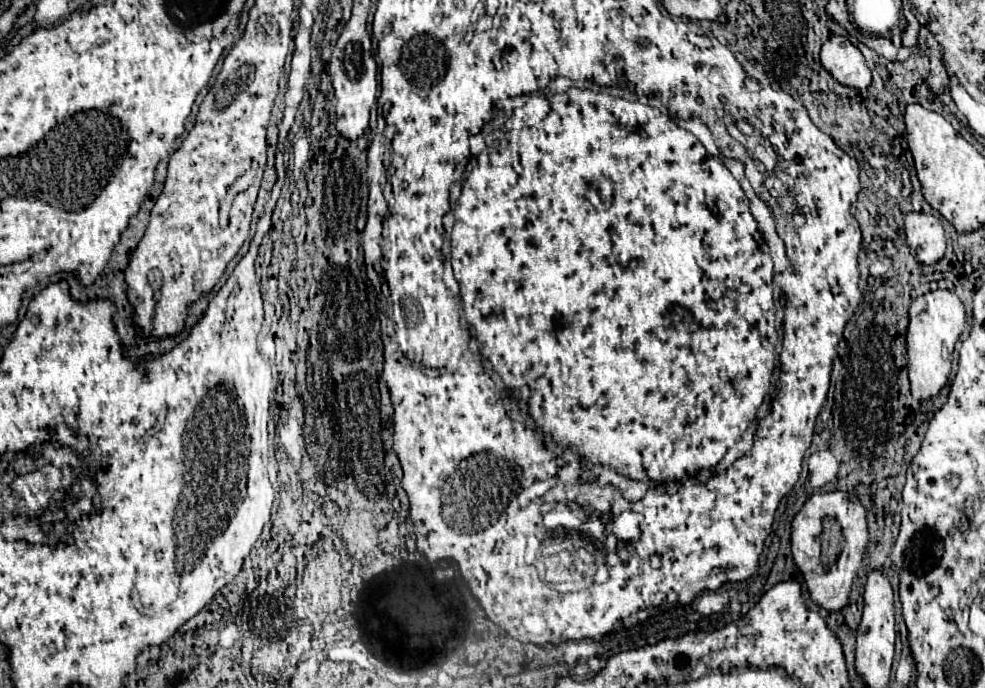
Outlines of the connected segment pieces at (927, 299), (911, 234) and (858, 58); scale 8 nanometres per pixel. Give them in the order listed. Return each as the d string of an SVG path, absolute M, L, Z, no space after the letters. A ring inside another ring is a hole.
M930 291L912 301L910 325L906 333L908 369L914 399L930 399L946 385L952 369L952 353L958 337L966 327L966 313L962 301L952 291Z
M908 213L904 219L906 243L910 253L922 265L938 263L946 253L946 237L942 223L928 213Z
M832 35L822 45L820 61L824 65L824 69L828 73L832 73L832 77L842 85L856 87L856 89L864 91L872 81L872 75L870 75L864 55L846 37Z

